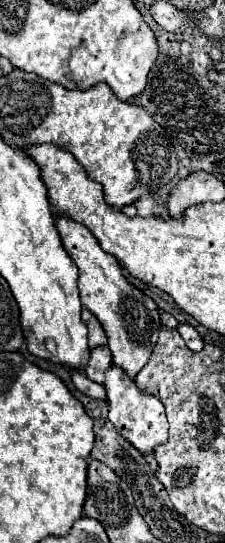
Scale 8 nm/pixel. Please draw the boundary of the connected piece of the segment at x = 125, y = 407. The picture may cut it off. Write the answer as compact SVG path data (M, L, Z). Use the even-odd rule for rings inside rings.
M112 366L106 374L106 394L108 394L108 420L114 424L120 436L124 436L142 456L154 454L154 448L168 442L168 422L164 414L164 404L158 398L140 392L136 382L130 380L118 366Z

